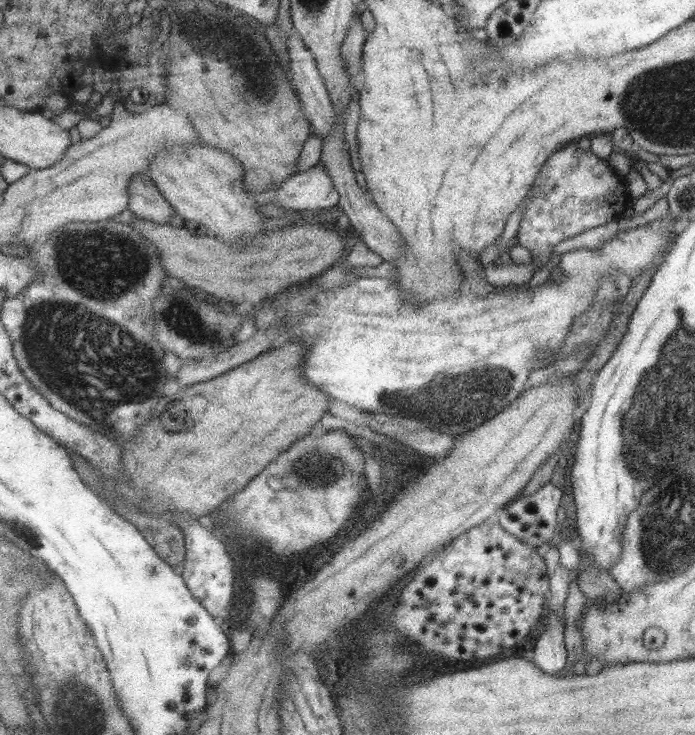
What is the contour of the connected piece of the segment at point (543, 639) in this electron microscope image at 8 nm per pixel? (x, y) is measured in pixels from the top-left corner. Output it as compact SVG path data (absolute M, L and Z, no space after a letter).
M553 614L549 615L548 620L549 624L541 632L532 648L532 661L539 670L554 675L565 668L564 623Z

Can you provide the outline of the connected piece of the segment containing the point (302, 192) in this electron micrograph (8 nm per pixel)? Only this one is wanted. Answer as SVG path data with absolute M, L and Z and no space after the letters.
M321 164L293 174L277 188L269 188L257 194L247 190L247 195L251 195L259 205L272 203L286 210L305 213L321 208L330 209L338 204L337 191Z

